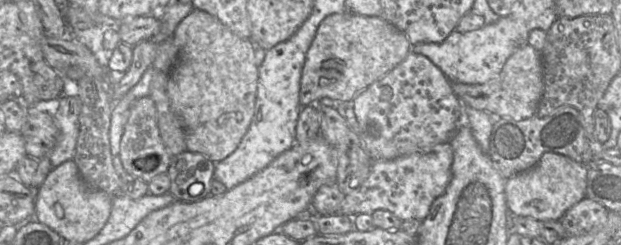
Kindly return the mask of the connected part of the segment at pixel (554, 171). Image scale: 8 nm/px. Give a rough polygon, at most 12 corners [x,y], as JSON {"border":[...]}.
{"border":[[544,153],[506,179],[509,212],[559,220],[586,197],[588,166]]}

